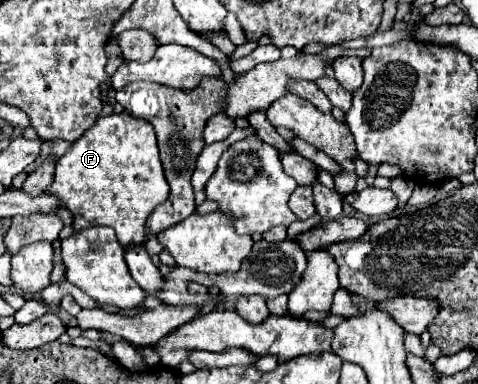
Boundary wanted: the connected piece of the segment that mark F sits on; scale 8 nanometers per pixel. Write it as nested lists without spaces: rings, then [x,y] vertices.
[[[130,112],[110,114],[106,118],[98,118],[88,132],[56,162],[54,182],[46,190],[56,196],[64,208],[68,208],[74,216],[74,230],[84,230],[92,226],[110,226],[116,230],[118,242],[122,248],[144,244],[146,242],[146,220],[154,212],[154,208],[168,198],[168,182],[164,178],[164,170],[158,156],[156,134],[154,128],[146,120],[136,120]]]

